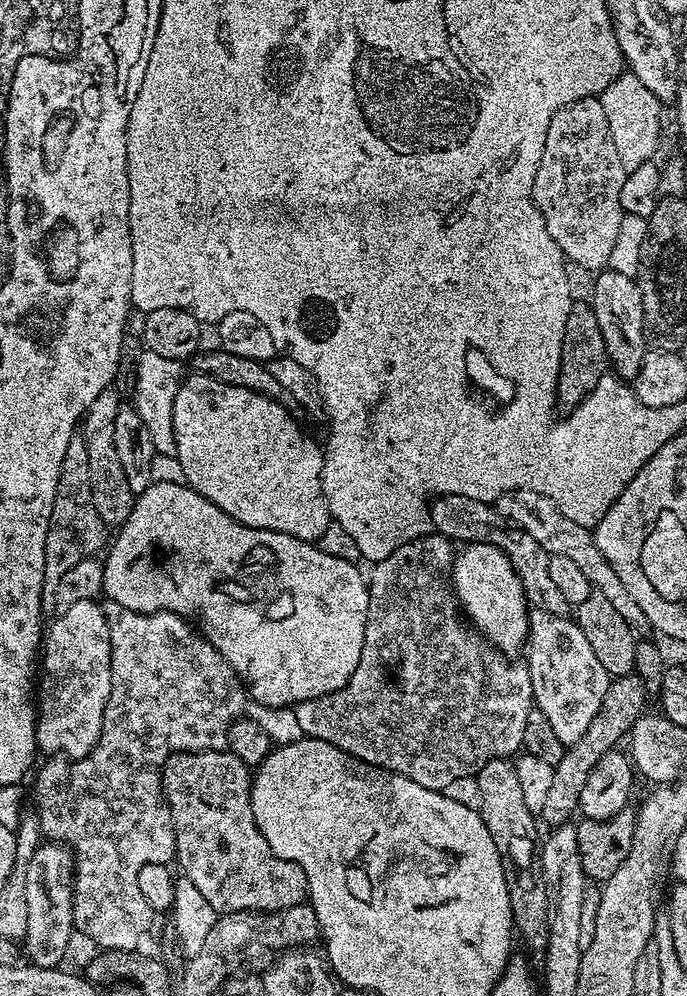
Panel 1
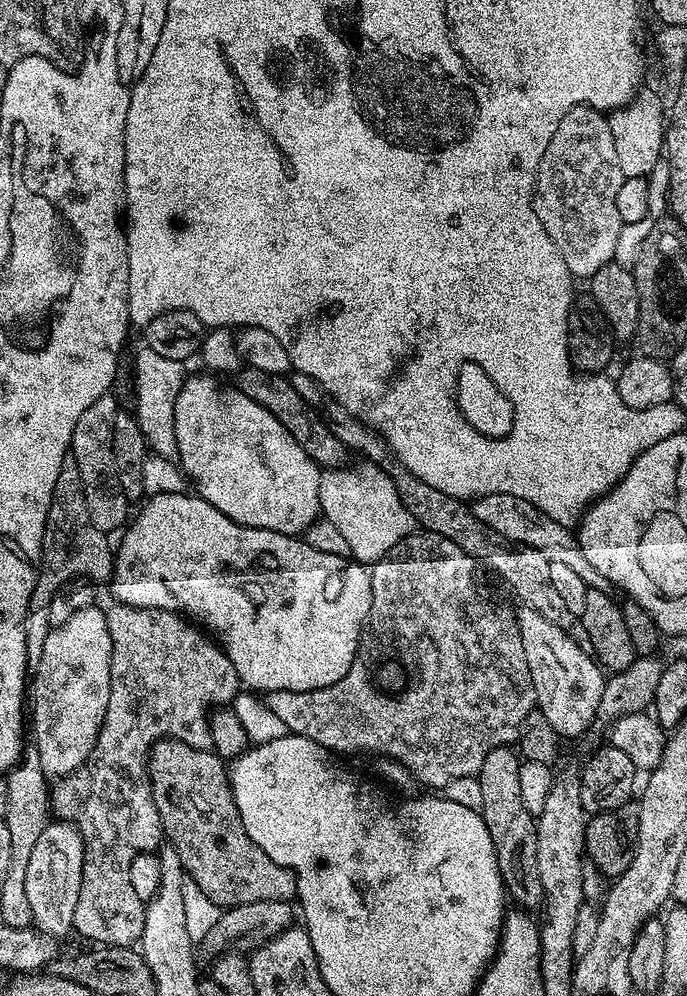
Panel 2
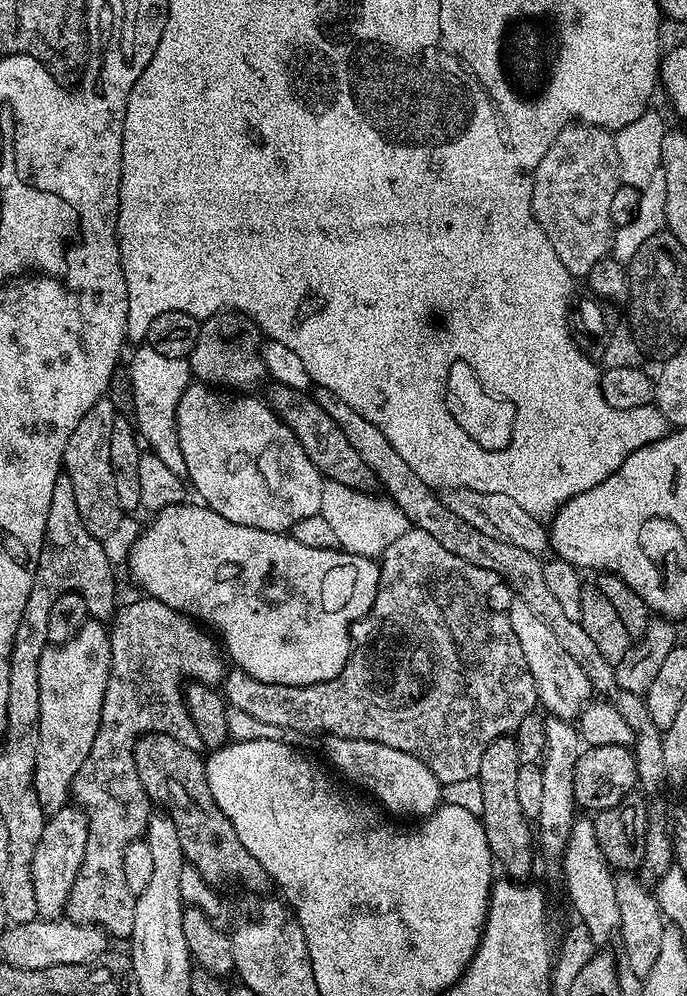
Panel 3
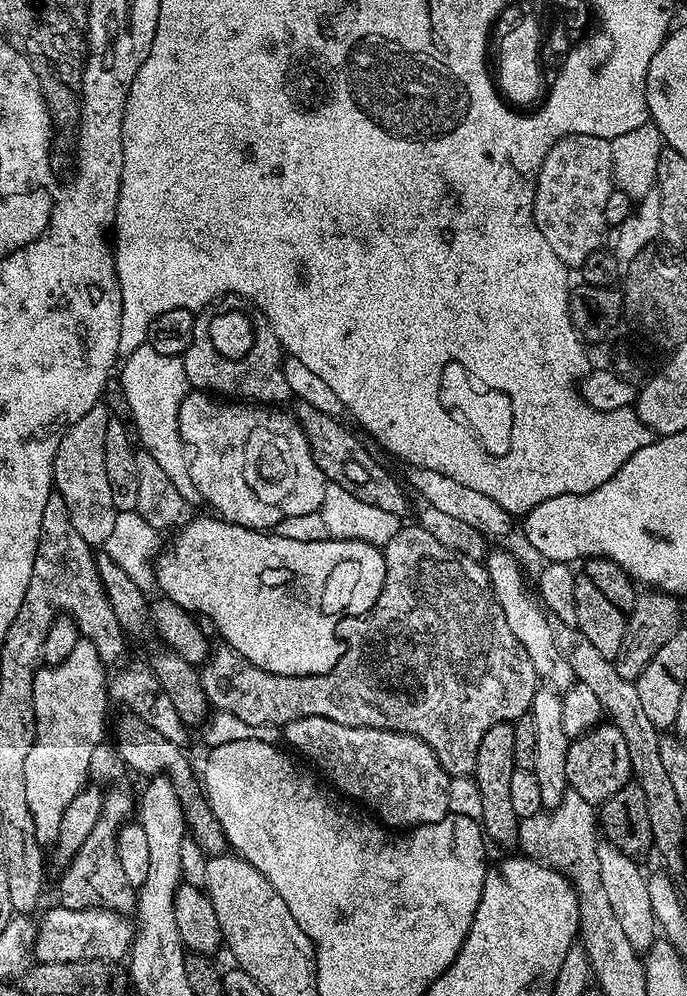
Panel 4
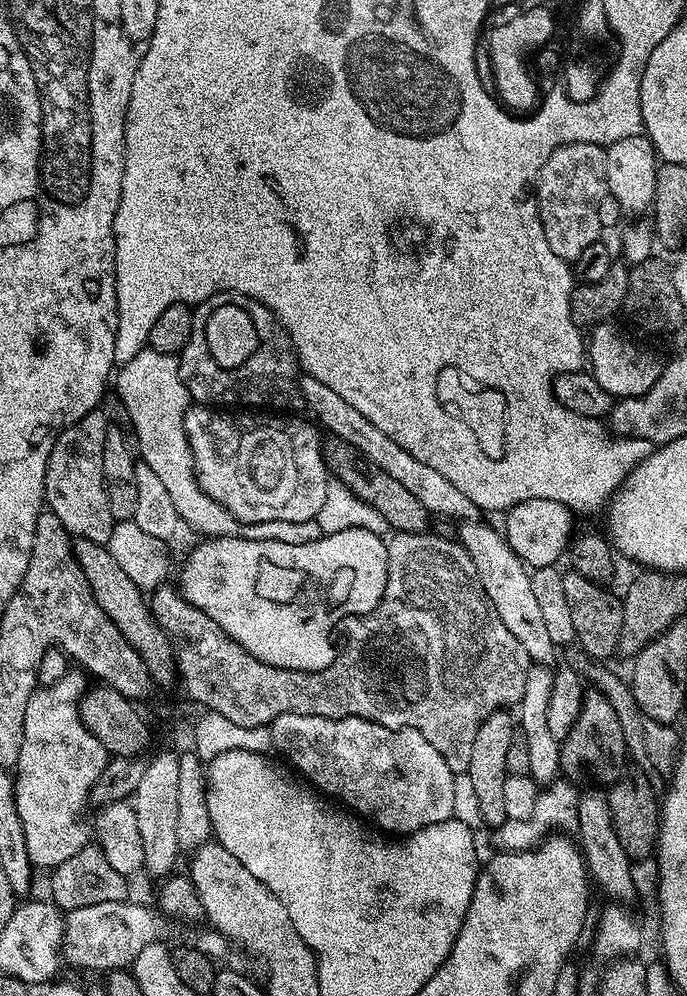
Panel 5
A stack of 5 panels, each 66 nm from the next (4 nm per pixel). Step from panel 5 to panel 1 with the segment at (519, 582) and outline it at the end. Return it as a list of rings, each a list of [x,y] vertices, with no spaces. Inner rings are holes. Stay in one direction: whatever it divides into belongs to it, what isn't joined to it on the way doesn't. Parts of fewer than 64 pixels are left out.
[[[532,608],[528,613],[527,652],[526,663],[535,707],[546,714],[558,742],[565,746],[578,742],[578,738],[589,729],[590,722],[594,722],[602,698],[606,698],[610,683],[608,671],[602,667],[602,662],[598,662],[590,641],[586,634],[582,634],[575,619],[548,613],[544,609]]]

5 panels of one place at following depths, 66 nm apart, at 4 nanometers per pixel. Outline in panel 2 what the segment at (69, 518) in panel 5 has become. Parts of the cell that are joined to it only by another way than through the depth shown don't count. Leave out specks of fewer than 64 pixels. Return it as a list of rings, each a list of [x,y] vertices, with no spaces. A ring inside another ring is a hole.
[[[105,394],[98,398],[98,402],[91,404],[78,418],[78,426],[74,426],[70,455],[78,466],[78,474],[82,478],[84,491],[84,505],[90,510],[90,522],[98,530],[107,534],[115,528],[124,528],[129,523],[130,501],[126,494],[122,494],[122,486],[118,482],[118,474],[114,466],[114,418],[118,411],[116,400],[112,394]]]

